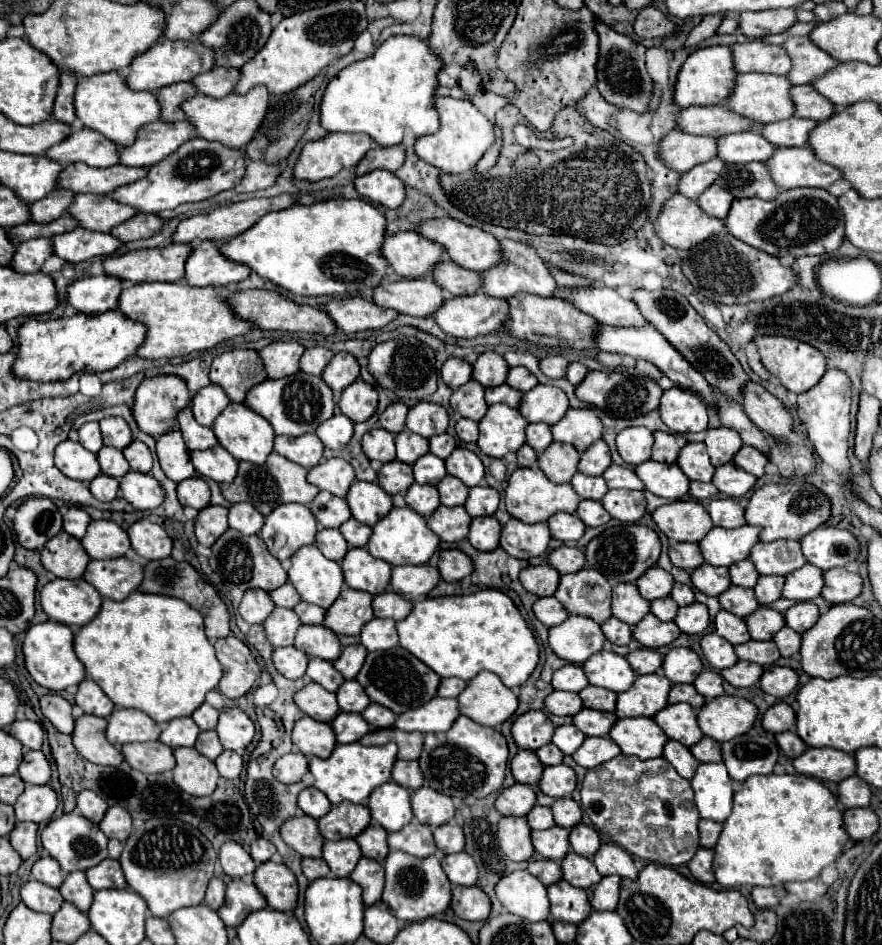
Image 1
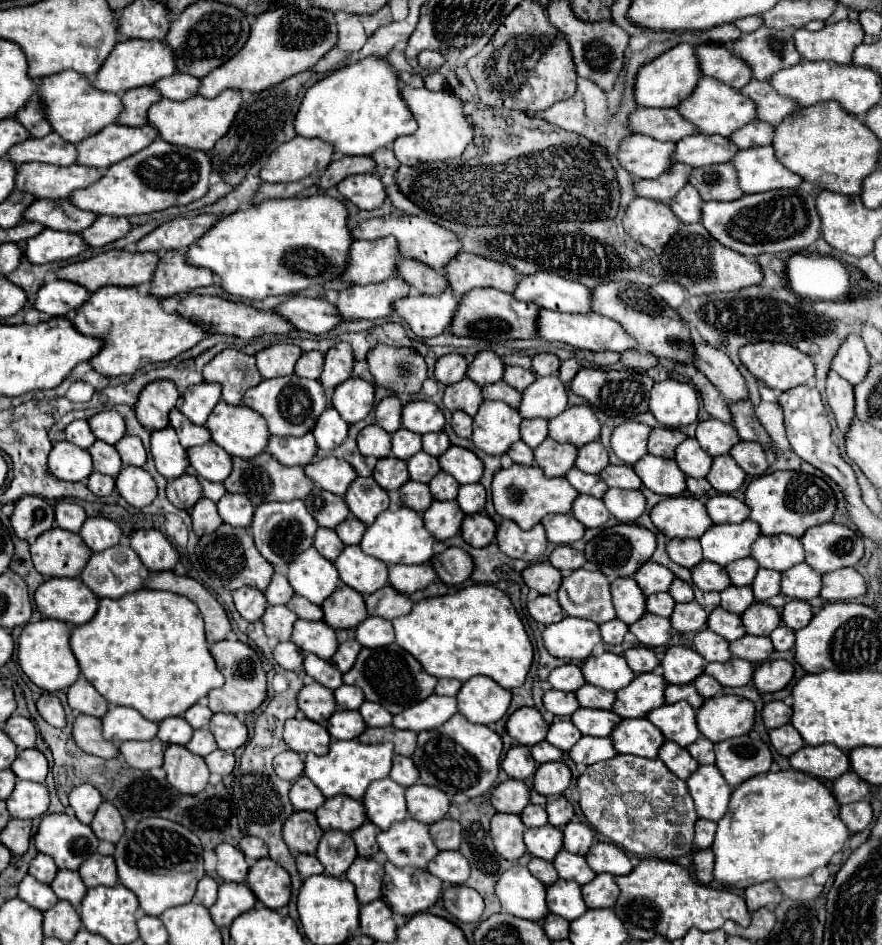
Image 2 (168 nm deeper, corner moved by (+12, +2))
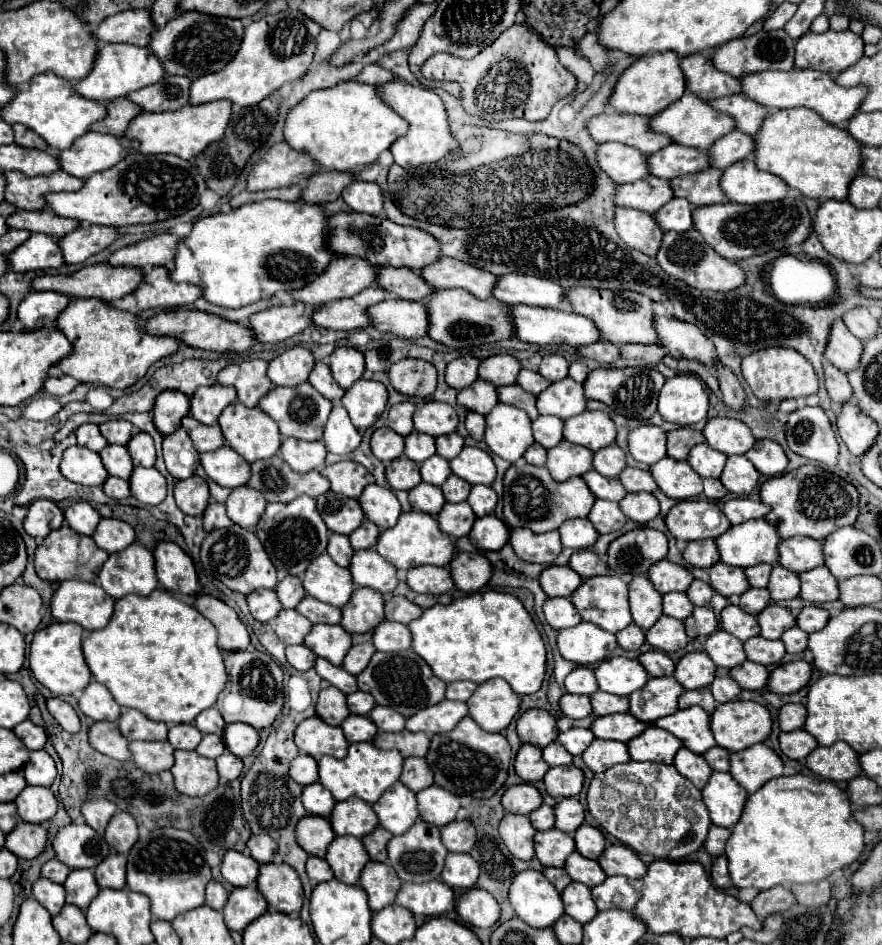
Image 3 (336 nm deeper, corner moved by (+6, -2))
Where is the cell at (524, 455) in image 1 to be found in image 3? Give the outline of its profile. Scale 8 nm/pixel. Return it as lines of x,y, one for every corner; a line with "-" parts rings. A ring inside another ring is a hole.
534,442
534,444
526,450
524,458
526,458
526,462
528,462
528,464
544,466
544,464
546,464
546,454
548,454
548,450
546,450
544,446
540,446
538,442

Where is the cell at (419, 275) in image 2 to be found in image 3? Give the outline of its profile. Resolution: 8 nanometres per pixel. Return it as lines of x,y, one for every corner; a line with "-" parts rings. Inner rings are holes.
380,266
376,272
376,286
382,290
394,294
396,298
422,302
432,294
432,286
428,286
416,270
410,268
392,268
392,266

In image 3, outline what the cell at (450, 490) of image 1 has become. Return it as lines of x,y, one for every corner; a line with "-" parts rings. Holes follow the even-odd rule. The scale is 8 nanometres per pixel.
450,474
448,482
444,482
444,486
442,486
442,492
446,496
446,502
464,502
470,494
470,488
472,486
466,480

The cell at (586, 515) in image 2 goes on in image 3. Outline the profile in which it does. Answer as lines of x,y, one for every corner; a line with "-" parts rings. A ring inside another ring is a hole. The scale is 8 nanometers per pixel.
598,500
594,504
588,520
596,526
596,530
600,534
616,532
616,530
620,530
628,522
628,518
620,510
620,506
616,502
608,502
608,500

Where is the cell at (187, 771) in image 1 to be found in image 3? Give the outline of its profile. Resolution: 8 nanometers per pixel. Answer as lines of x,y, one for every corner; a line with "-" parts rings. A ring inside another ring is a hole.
176,750
174,758
176,762
172,766
172,774
174,774
174,786
178,792
186,796
204,796
218,786
218,772
216,772
214,760
204,758
198,752
190,752
190,750

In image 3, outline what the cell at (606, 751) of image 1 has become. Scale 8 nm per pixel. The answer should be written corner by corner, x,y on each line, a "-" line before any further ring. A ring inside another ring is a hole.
594,740
588,750
582,754
586,766
592,772
604,772
614,764
624,764
630,762
628,746
618,740

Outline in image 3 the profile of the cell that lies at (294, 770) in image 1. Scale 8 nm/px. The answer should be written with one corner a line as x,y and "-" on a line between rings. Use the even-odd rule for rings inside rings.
298,754
298,758
290,762
290,774
302,786
314,784
314,782
318,782
318,764
312,756

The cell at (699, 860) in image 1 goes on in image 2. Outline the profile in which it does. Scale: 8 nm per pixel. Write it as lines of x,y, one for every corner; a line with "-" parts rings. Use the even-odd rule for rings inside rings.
696,850
692,854
692,862
694,862
694,868
696,868
696,878
702,884
710,884
712,882
712,868
714,868
712,850

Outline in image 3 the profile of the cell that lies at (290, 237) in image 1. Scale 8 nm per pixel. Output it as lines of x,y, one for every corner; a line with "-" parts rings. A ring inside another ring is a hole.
262,200
232,212
204,216
178,244
172,282
188,282
202,288
202,298
224,308
242,308
278,290
298,290
312,282
328,266
332,254
324,250
324,218
316,204

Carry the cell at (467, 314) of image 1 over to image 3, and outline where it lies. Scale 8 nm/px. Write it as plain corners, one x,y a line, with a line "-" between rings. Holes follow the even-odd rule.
400,298
382,300
366,310
370,326
380,332
390,332
400,338
420,338
428,330
428,314
424,304

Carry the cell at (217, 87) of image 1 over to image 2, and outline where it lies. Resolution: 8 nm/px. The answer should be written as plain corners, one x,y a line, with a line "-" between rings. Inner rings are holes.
176,72
170,78
162,78
154,84
154,88
158,88
162,96
170,100
188,100
198,94
198,86
200,86
198,78
182,72

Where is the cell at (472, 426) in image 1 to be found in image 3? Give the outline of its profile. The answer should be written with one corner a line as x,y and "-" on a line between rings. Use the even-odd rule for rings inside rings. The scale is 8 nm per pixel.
468,412
468,416
466,416
466,428
468,428
468,432
470,432
470,436
474,440
482,440
484,438
484,430
486,430
484,416
478,414
478,412

